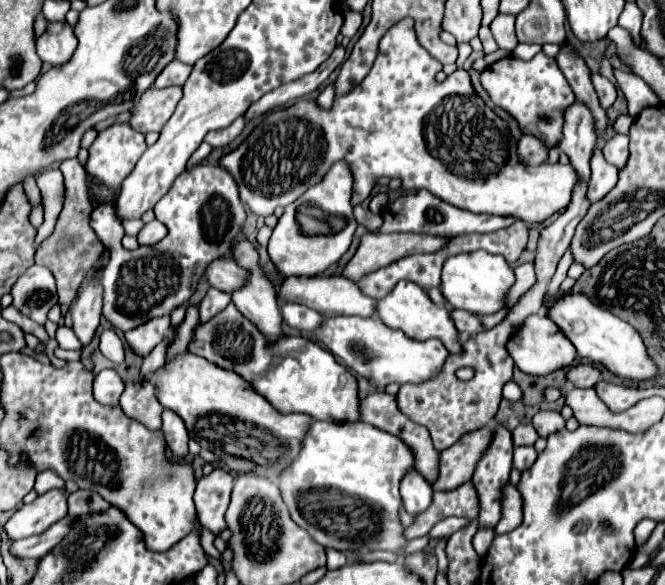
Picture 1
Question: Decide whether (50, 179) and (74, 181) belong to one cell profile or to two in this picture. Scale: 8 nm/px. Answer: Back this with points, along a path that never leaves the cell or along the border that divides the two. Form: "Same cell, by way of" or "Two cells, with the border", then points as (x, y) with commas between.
Two cells, with the border (36, 249), (53, 234), (59, 214), (64, 206), (66, 195), (65, 181), (61, 169), (57, 166)

